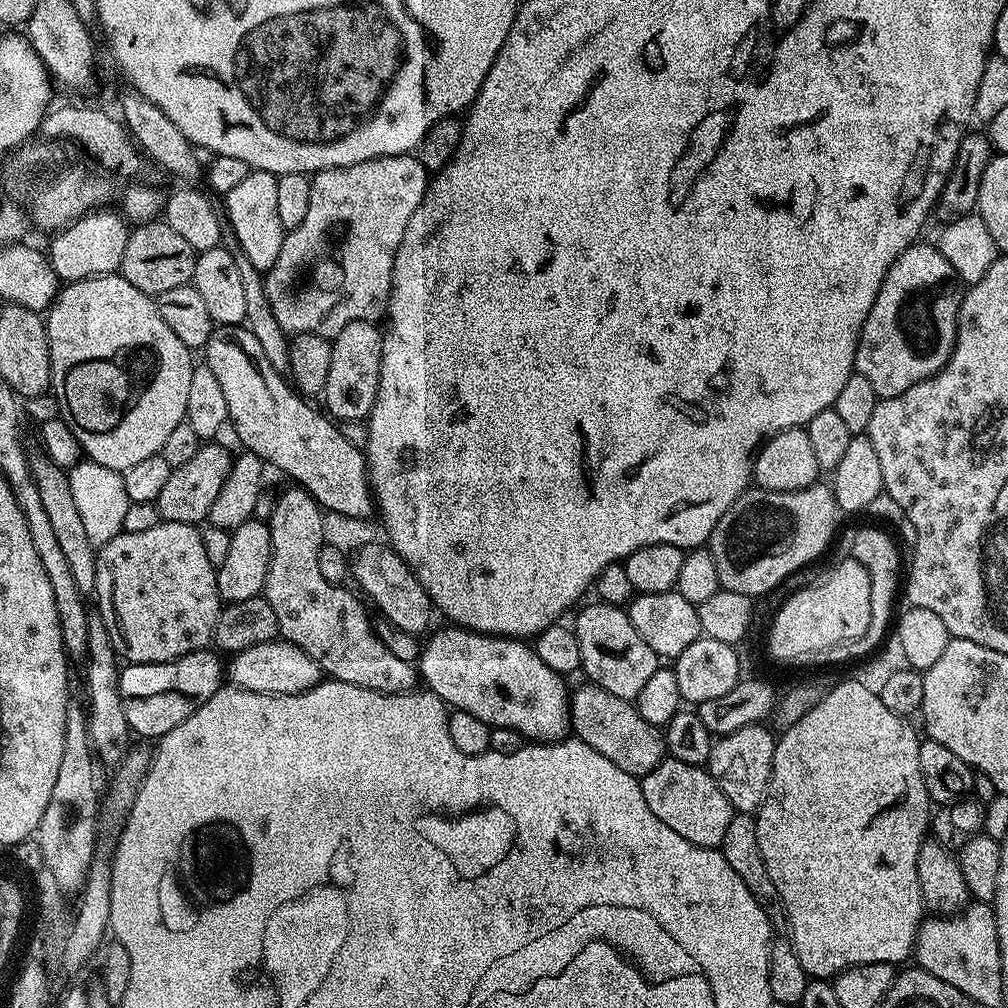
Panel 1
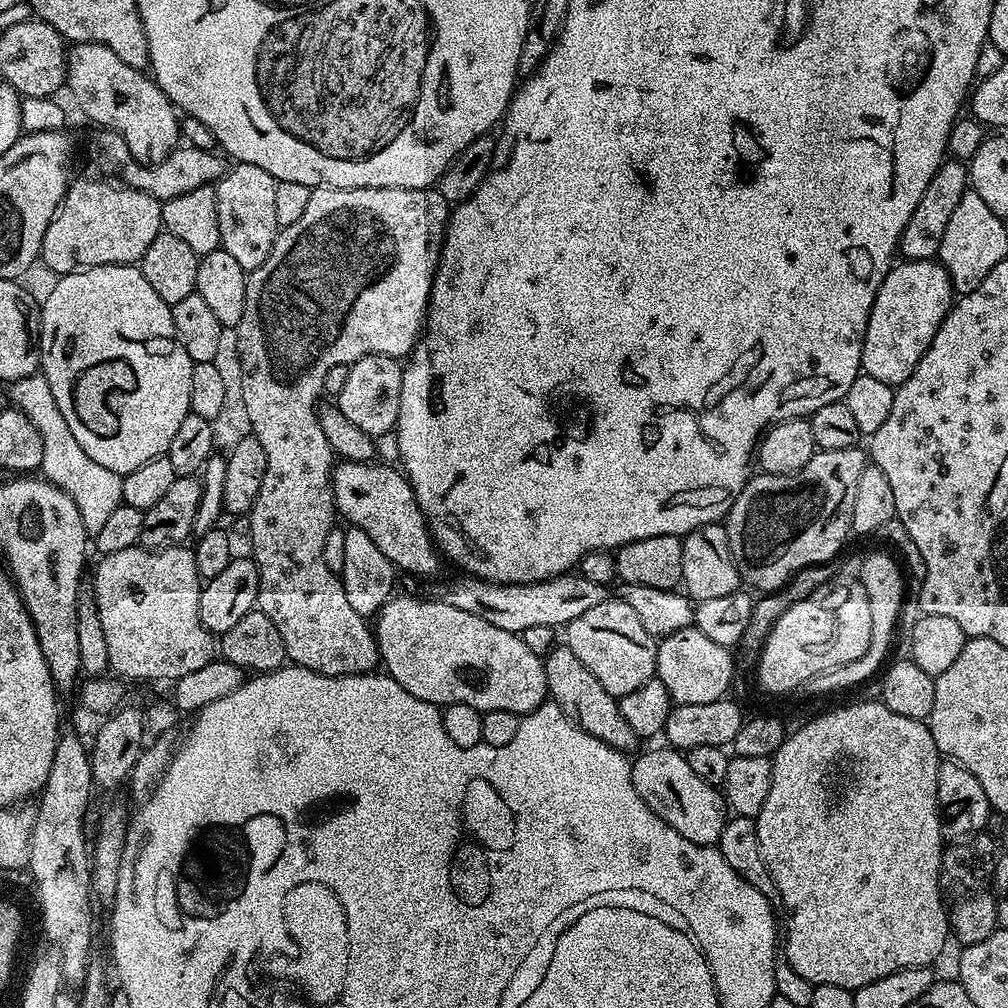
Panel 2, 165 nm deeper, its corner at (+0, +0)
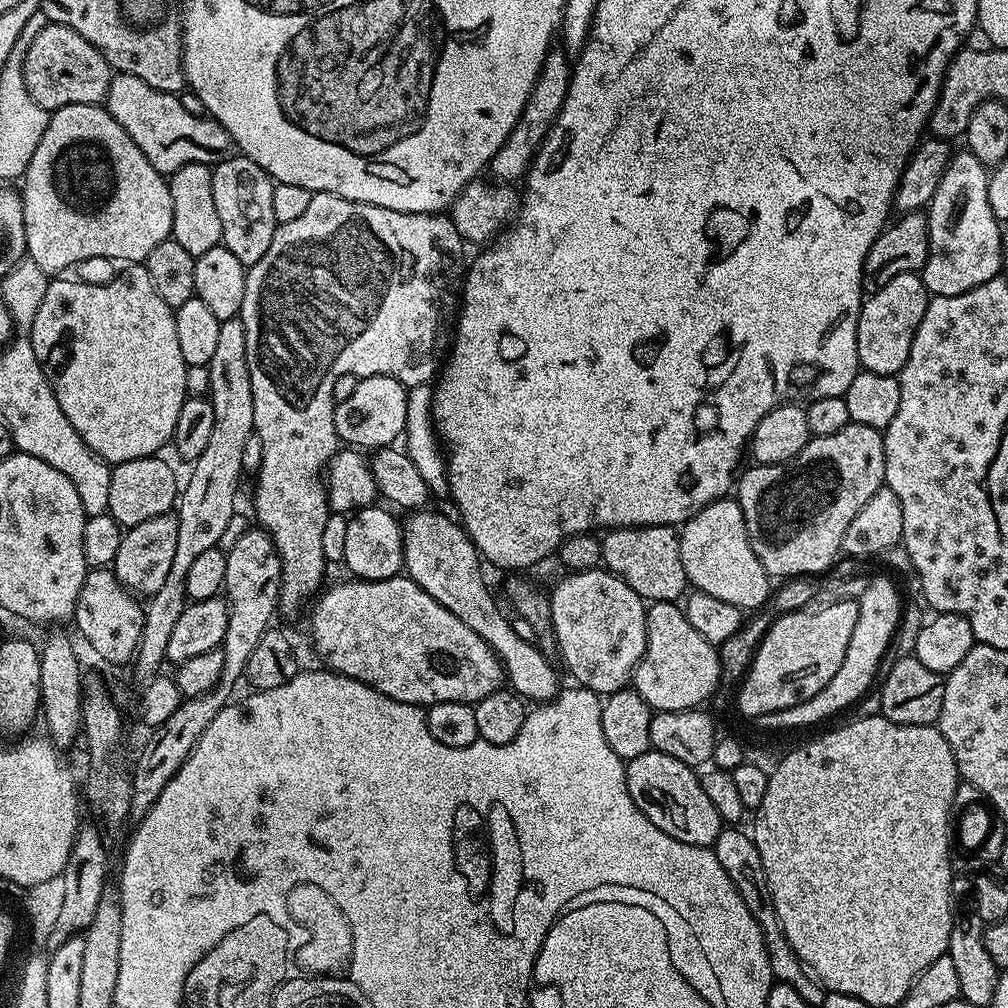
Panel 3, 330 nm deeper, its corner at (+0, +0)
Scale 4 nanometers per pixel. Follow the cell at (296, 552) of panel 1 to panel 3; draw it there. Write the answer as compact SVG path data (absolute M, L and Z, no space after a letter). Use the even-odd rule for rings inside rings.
M317 192L310 198L310 207L295 222L277 224L276 233L270 242L270 250L266 250L266 254L262 254L262 258L258 258L258 262L247 269L246 294L242 294L238 318L246 330L246 366L250 366L250 390L254 390L254 434L262 442L262 466L255 477L256 497L253 498L252 504L256 507L255 523L268 533L280 556L281 613L298 611L303 606L304 600L311 601L325 583L323 580L326 561L322 554L322 534L326 530L330 509L324 475L329 462L338 451L337 401L332 399L334 382L338 382L342 374L354 374L358 378L389 376L402 382L405 388L415 390L419 384L426 383L432 375L433 379L441 371L442 361L454 339L458 309L462 304L462 289L466 279L464 248L466 249L466 241L458 234L451 215L438 212L410 214L386 210L386 206L354 202L329 192Z

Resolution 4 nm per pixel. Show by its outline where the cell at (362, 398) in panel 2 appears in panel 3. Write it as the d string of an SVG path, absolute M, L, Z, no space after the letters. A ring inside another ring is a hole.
M389 376L359 377L350 398L341 400L336 405L337 437L356 450L377 450L395 445L396 439L405 435L410 424L408 396L409 389Z

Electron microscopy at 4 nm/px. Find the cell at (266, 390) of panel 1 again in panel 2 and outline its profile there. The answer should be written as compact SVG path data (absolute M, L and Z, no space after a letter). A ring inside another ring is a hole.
M369 461L337 463L332 470L332 496L336 499L337 513L345 516L351 527L365 531L401 573L432 576L439 570L441 553L432 539L412 484L399 467Z

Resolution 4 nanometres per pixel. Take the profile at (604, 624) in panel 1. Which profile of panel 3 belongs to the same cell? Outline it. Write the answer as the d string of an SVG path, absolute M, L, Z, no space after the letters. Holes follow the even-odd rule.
M603 567L591 568L585 572L568 572L557 582L553 588L550 588L550 599L552 602L552 621L554 622L554 632L556 634L556 644L560 658L564 658L564 664L568 667L568 672L573 676L575 683L581 688L589 688L591 692L597 694L607 694L617 692L619 688L625 687L633 679L636 666L639 664L642 654L646 650L646 630L648 629L648 608L646 601L632 589L622 582L613 572L605 570Z

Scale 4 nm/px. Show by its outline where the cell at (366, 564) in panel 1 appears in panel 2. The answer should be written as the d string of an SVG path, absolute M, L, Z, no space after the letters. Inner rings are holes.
M578 572L564 573L542 583L498 584L474 576L462 574L436 592L437 599L455 606L458 610L469 611L502 630L516 635L523 634L533 626L567 627L581 614L610 598L609 587L605 584L587 581Z

